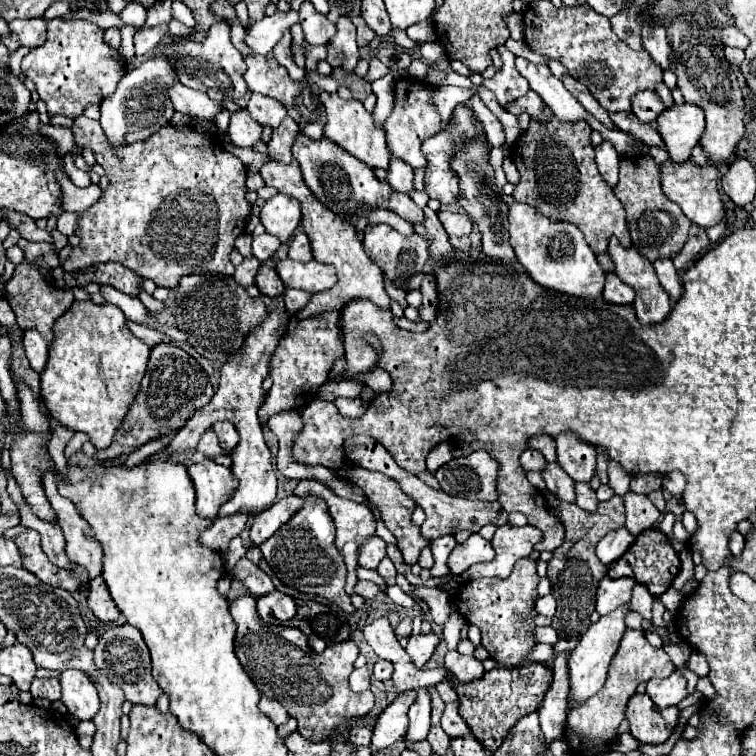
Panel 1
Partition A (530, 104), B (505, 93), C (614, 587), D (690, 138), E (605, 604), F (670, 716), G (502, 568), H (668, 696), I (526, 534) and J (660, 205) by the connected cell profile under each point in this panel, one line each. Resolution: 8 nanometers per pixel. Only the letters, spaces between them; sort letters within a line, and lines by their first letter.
A
B
C E
D
F
G I
H
J

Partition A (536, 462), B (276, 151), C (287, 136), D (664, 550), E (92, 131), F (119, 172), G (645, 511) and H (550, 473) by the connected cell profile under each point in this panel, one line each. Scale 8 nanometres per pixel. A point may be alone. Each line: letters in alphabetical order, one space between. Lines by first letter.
A
B C
D
E F
G
H

